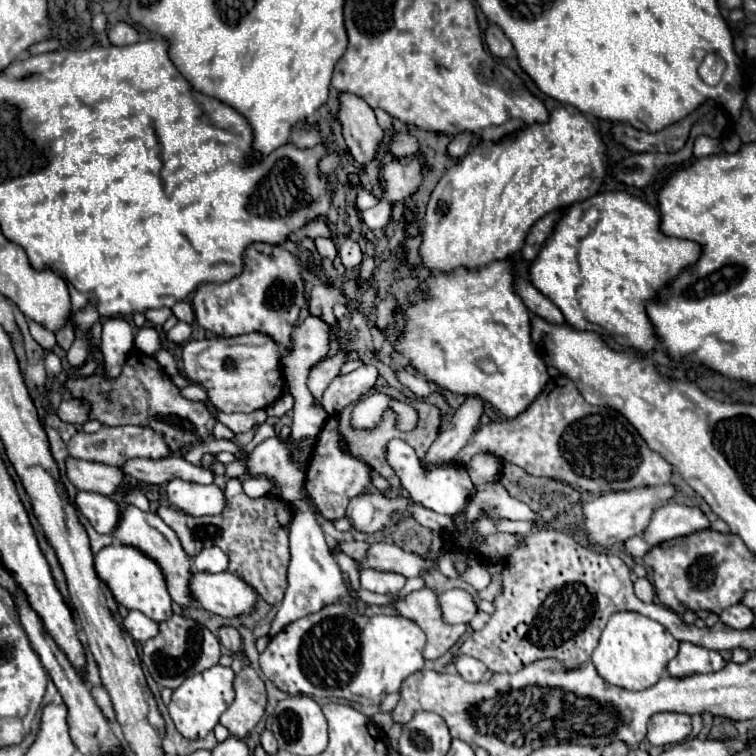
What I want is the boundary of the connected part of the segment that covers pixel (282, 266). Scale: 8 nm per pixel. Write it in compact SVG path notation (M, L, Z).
M262 242L252 244L246 250L244 264L244 272L230 282L198 286L192 300L196 322L222 338L264 332L278 342L282 352L288 352L288 348L292 348L296 320L306 306L302 266L286 248Z

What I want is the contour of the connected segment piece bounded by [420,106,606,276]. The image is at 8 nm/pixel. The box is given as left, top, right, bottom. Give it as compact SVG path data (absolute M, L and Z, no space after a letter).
M564 106L550 112L550 120L546 124L528 126L500 142L480 142L472 152L448 168L430 196L420 244L422 274L436 276L458 268L476 270L488 266L492 260L504 260L506 256L518 254L536 220L552 210L562 206L566 208L598 192L604 180L604 162L604 144L598 136L596 124L580 112L568 112Z

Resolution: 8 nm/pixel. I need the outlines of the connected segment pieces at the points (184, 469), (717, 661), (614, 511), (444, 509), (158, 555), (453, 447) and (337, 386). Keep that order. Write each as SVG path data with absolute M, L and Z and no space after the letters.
M162 458L162 460L128 460L122 466L124 474L146 482L146 484L166 484L174 478L198 482L198 484L212 484L214 482L214 472L204 466L196 466L186 462L184 458Z
M680 642L678 654L668 662L666 672L672 678L684 678L684 676L694 676L694 674L708 674L708 672L718 672L724 668L726 660L708 648L694 646L690 642Z
M662 484L662 486L654 486L654 488L634 488L634 490L626 490L626 492L614 492L614 494L600 496L592 502L586 502L588 518L586 518L584 526L586 526L588 542L608 548L616 542L624 542L632 536L640 536L642 530L648 526L650 516L656 510L656 506L670 500L674 496L674 492L676 490L672 484Z
M392 440L388 444L386 450L386 458L390 462L390 466L396 470L396 474L400 476L402 486L410 492L412 500L416 504L422 504L438 514L450 514L456 516L460 512L464 512L464 508L468 506L468 498L470 498L470 490L472 490L472 480L466 472L466 468L458 468L458 466L448 466L448 468L434 468L432 472L424 472L416 452L404 442L404 440Z
M128 506L122 512L122 520L114 532L114 536L122 542L122 544L130 544L140 548L144 554L148 554L150 558L154 558L166 578L168 584L168 592L172 596L172 600L184 608L190 608L194 604L192 596L188 596L188 576L192 576L192 566L190 566L190 556L184 552L178 536L172 532L172 528L168 528L168 524L164 524L164 520L160 520L160 516L156 516L154 512L142 512L136 506Z
M466 396L464 402L454 412L448 428L440 432L438 440L428 450L424 458L426 468L432 470L440 462L454 460L460 448L464 448L464 444L476 434L476 428L480 428L482 414L484 414L484 400L480 400L480 396Z
M360 366L358 370L350 372L350 374L338 374L330 386L324 390L324 408L330 416L342 412L348 404L360 400L360 396L364 396L370 388L374 388L378 378L378 370L376 366Z

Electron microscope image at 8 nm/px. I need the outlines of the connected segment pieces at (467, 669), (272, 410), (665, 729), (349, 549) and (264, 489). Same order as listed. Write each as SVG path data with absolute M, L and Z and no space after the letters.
M460 656L456 660L456 668L460 672L460 676L466 680L466 682L480 682L484 672L488 668L484 668L484 664L472 656Z
M284 394L280 400L276 400L272 406L268 406L266 412L268 412L268 416L282 418L290 408L292 408L292 394Z
M658 712L648 722L648 740L652 746L678 744L688 738L692 730L690 716L678 712Z
M340 542L340 548L354 560L364 560L364 556L368 556L368 542Z
M254 476L246 478L242 484L244 484L244 492L246 492L250 498L266 496L272 488L276 488L276 484L274 484L272 480L268 480L268 478L254 478Z

